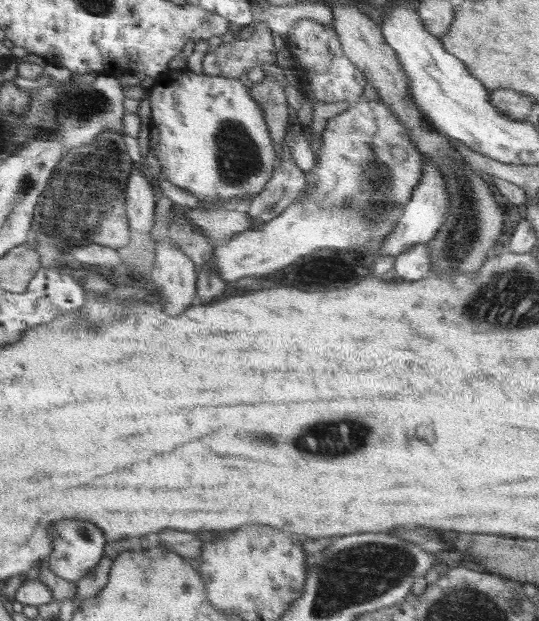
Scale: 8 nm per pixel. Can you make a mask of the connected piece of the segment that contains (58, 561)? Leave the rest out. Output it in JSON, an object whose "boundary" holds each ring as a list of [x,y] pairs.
{"boundary":[[[83,520],[57,522],[53,526],[52,546],[52,554],[47,558],[50,569],[57,576],[71,582],[81,580],[83,576],[89,574],[89,570],[103,558],[103,548],[107,548],[103,532],[95,524],[83,522]]]}

